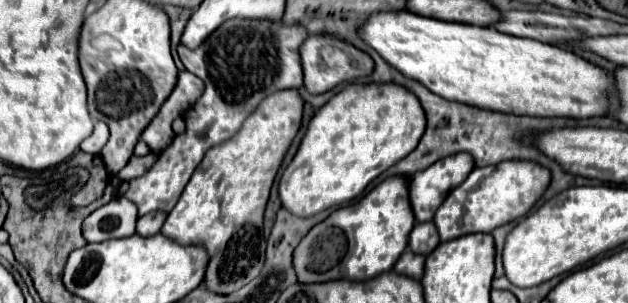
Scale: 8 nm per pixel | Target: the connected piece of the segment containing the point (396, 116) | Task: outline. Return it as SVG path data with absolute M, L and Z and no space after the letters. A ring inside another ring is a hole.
M349 83L333 95L311 119L307 135L279 183L279 197L285 209L299 217L311 217L323 209L347 203L363 193L363 189L385 169L409 155L425 131L425 111L409 89L393 83Z

